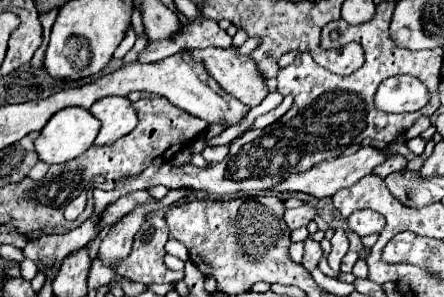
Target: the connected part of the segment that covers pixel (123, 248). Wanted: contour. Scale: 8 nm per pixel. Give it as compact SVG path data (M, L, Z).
M172 189L164 199L146 203L146 205L142 205L140 209L136 209L136 213L126 215L126 217L124 217L118 225L114 225L114 227L108 231L108 235L102 239L98 259L100 259L106 267L116 269L116 265L132 253L132 237L136 235L136 231L138 231L140 225L144 223L144 217L146 217L150 211L156 211L156 209L174 205L174 203L176 203L180 197L184 197L184 195L188 195L186 189Z

